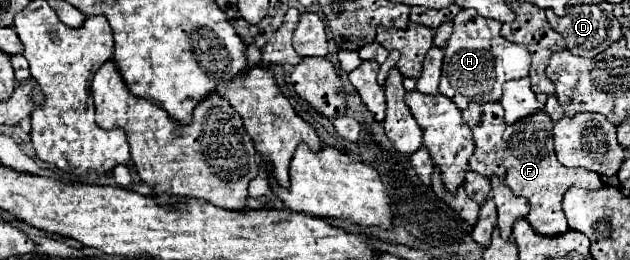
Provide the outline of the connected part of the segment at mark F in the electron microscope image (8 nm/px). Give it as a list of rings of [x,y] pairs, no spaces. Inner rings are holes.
[[[545,111],[531,113],[531,117],[525,117],[523,121],[515,121],[515,125],[507,125],[505,129],[505,183],[507,187],[521,197],[529,199],[531,211],[527,215],[527,221],[531,227],[541,235],[559,235],[569,229],[567,220],[563,217],[561,209],[561,197],[569,187],[585,187],[585,189],[599,189],[601,177],[587,169],[567,169],[561,165],[553,151],[553,121],[547,117]]]

